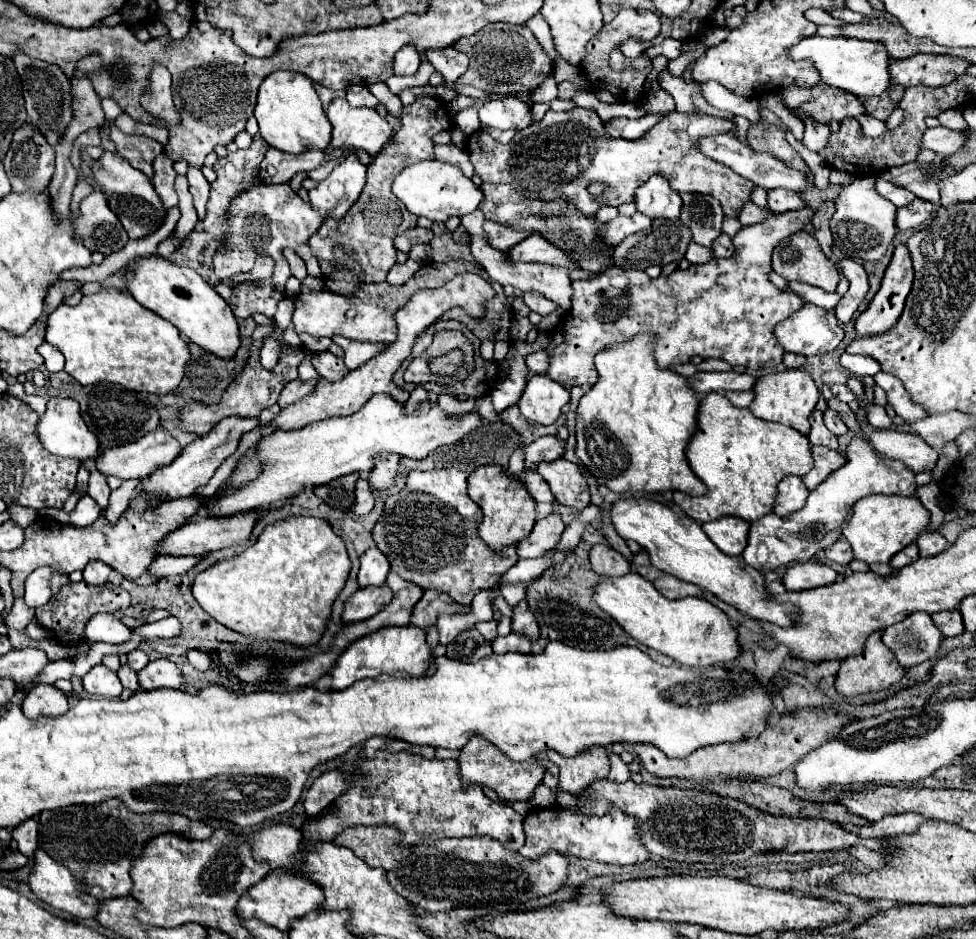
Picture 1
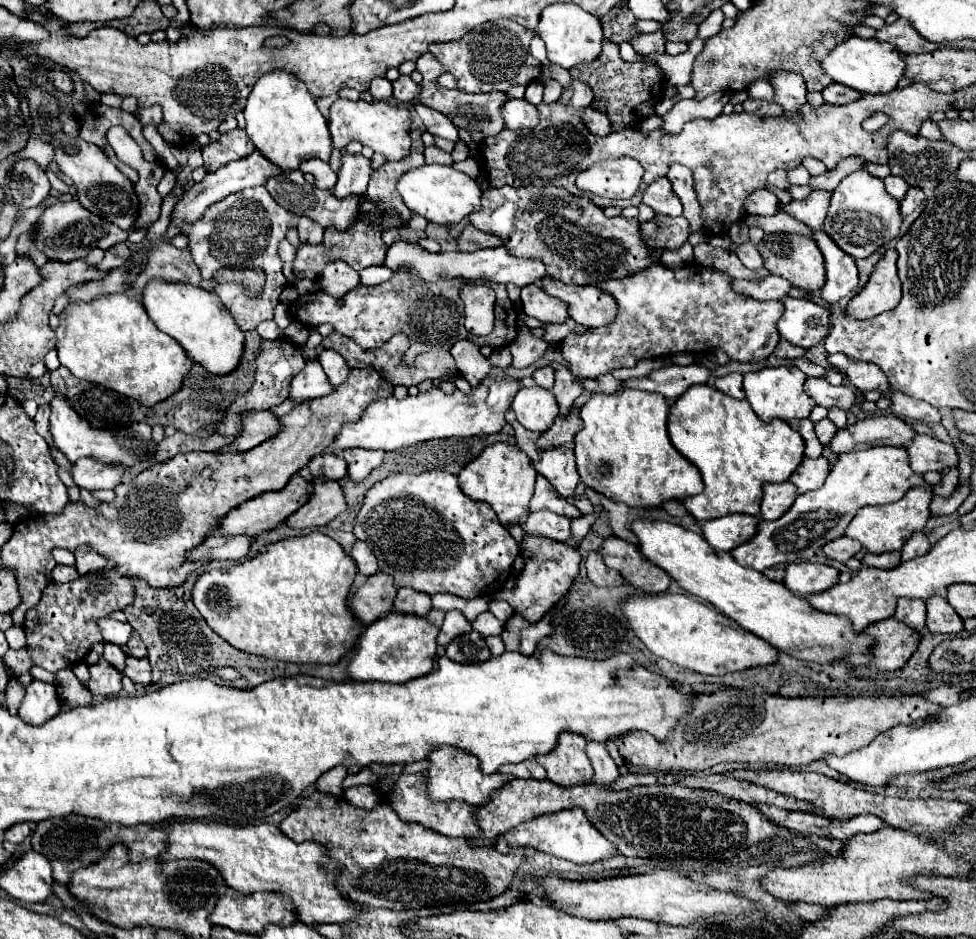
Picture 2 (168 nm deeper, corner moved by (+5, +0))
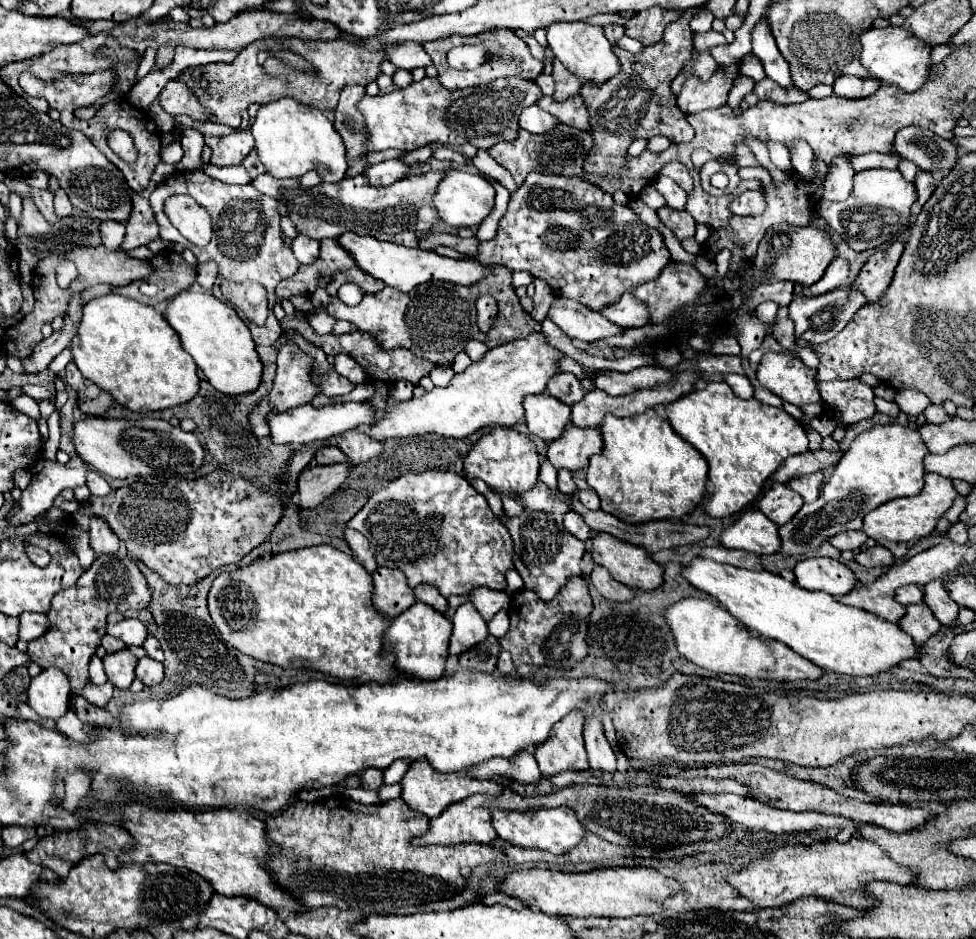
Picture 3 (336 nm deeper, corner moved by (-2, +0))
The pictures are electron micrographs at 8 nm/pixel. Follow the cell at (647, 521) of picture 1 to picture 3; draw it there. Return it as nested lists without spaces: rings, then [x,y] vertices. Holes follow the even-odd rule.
[[[693,556],[693,560],[683,564],[681,574],[691,582],[691,586],[713,596],[749,630],[763,638],[787,644],[797,654],[827,672],[845,676],[873,676],[897,666],[901,660],[919,656],[911,636],[897,624],[879,620],[879,616],[861,608],[843,606],[827,592],[803,590],[767,570],[745,570],[719,564],[715,560],[705,560],[703,556]]]

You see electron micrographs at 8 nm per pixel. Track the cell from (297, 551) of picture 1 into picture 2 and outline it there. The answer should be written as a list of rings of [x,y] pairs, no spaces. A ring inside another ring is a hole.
[[[312,532],[308,536],[280,540],[260,552],[260,556],[248,558],[228,570],[202,574],[194,586],[192,602],[208,626],[242,652],[294,664],[338,664],[362,634],[358,618],[346,606],[354,578],[356,564],[342,546],[322,532]]]

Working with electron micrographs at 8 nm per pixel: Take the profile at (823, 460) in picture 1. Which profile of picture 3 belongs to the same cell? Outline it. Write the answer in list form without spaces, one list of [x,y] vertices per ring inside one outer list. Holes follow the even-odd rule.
[[[815,472],[815,474],[805,474],[805,476],[797,476],[791,478],[787,482],[789,488],[793,488],[795,492],[799,492],[803,496],[805,502],[813,502],[823,486],[823,472]]]

